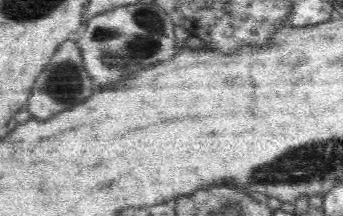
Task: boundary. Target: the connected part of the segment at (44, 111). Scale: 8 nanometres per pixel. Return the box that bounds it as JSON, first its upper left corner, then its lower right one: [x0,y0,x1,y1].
[26,38,97,121]

